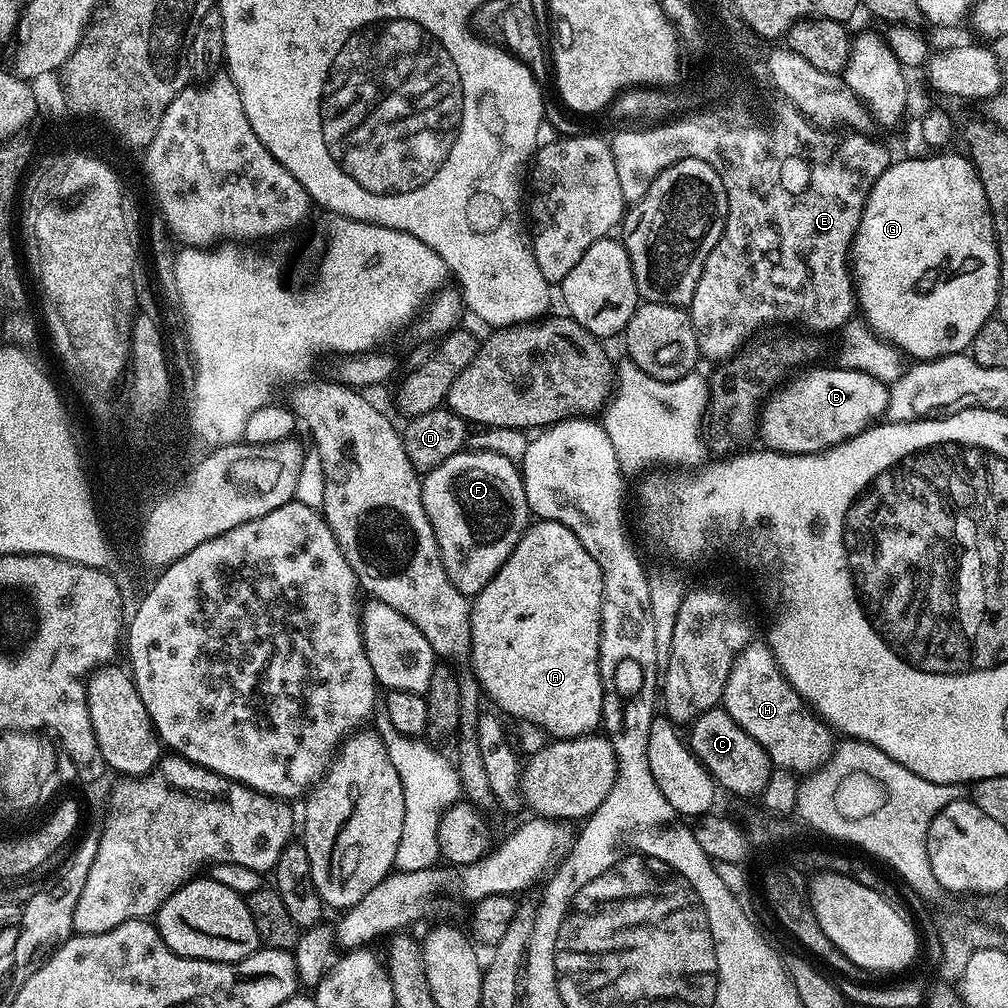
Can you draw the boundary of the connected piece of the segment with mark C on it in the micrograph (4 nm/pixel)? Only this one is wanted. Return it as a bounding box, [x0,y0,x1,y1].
[686,706,773,797]

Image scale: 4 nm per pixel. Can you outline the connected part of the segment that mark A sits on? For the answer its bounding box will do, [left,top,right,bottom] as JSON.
[471,519,604,740]

